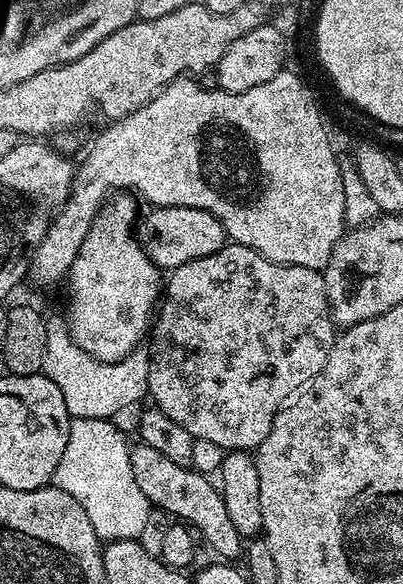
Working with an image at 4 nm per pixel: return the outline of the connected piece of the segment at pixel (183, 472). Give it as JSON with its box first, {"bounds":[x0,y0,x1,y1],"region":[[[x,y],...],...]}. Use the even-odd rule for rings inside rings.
{"bounds":[129,444,243,560],"region":[[[137,444],[129,451],[131,456],[131,472],[135,472],[135,484],[147,496],[150,507],[163,510],[166,514],[182,523],[199,528],[202,539],[213,545],[213,550],[221,560],[237,560],[243,554],[243,539],[235,532],[235,524],[231,524],[231,516],[227,516],[227,504],[223,504],[223,496],[216,485],[213,486],[208,477],[194,470],[192,466],[175,464],[175,460],[167,460],[163,452],[144,444]]]}

